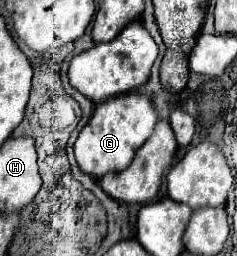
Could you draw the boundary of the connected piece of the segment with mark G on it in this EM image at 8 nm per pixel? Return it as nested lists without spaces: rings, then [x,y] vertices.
[[[124,93],[98,103],[88,125],[80,131],[74,143],[74,155],[80,169],[92,177],[102,177],[108,171],[124,171],[138,147],[152,135],[156,121],[156,109],[142,93]]]

